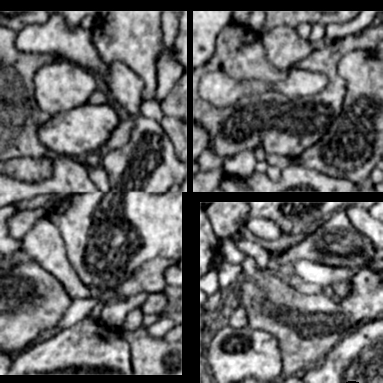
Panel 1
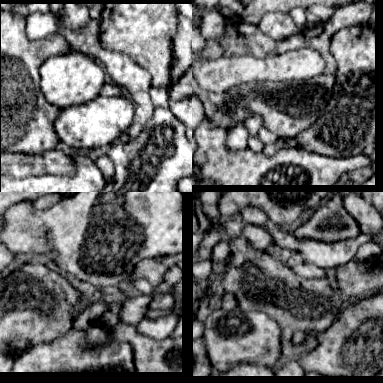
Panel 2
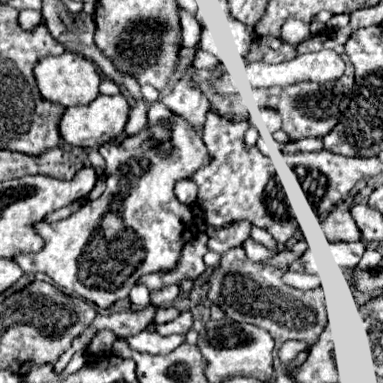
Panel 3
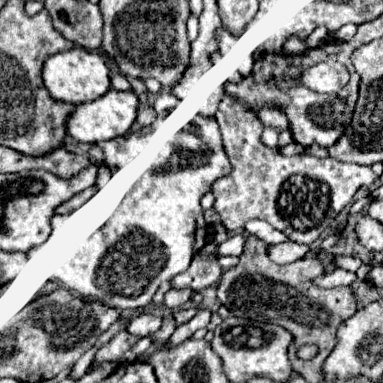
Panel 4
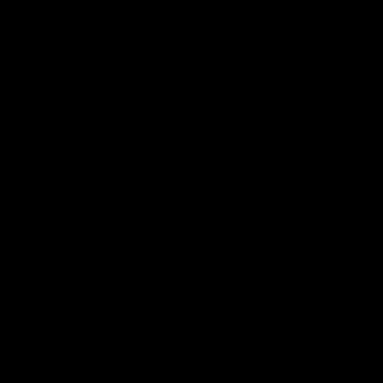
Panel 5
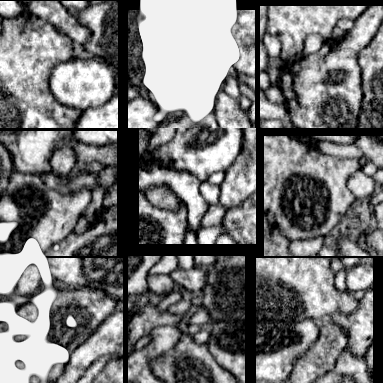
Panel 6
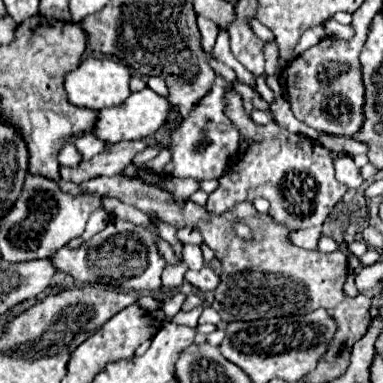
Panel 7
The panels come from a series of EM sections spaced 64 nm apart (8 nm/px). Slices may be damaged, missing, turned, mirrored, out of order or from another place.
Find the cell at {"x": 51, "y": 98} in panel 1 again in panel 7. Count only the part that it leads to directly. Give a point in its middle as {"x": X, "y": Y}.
{"x": 100, "y": 83}

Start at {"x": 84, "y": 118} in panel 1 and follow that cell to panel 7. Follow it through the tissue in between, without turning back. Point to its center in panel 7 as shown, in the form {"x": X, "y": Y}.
{"x": 139, "y": 118}

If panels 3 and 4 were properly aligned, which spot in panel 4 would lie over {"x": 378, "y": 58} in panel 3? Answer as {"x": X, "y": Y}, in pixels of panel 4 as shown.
{"x": 381, "y": 70}

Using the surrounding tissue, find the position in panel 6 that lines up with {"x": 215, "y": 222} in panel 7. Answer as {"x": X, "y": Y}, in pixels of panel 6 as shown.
{"x": 226, "y": 210}

